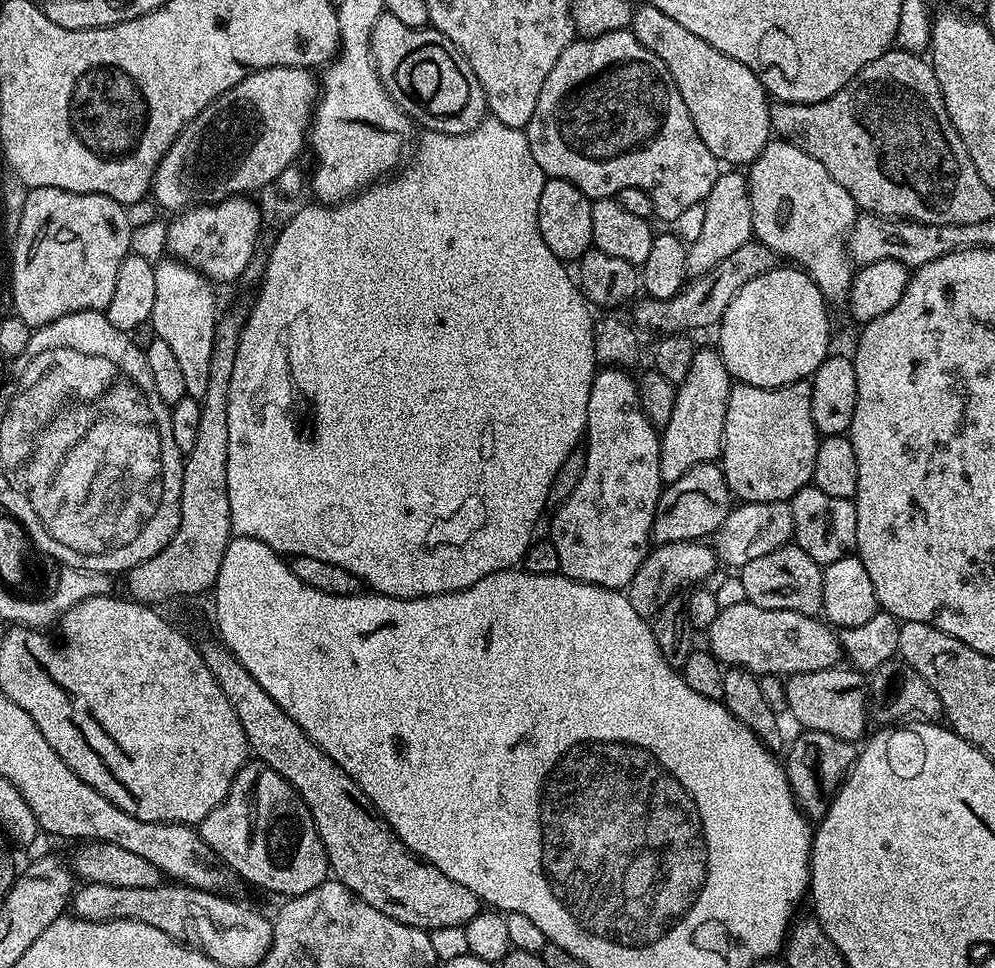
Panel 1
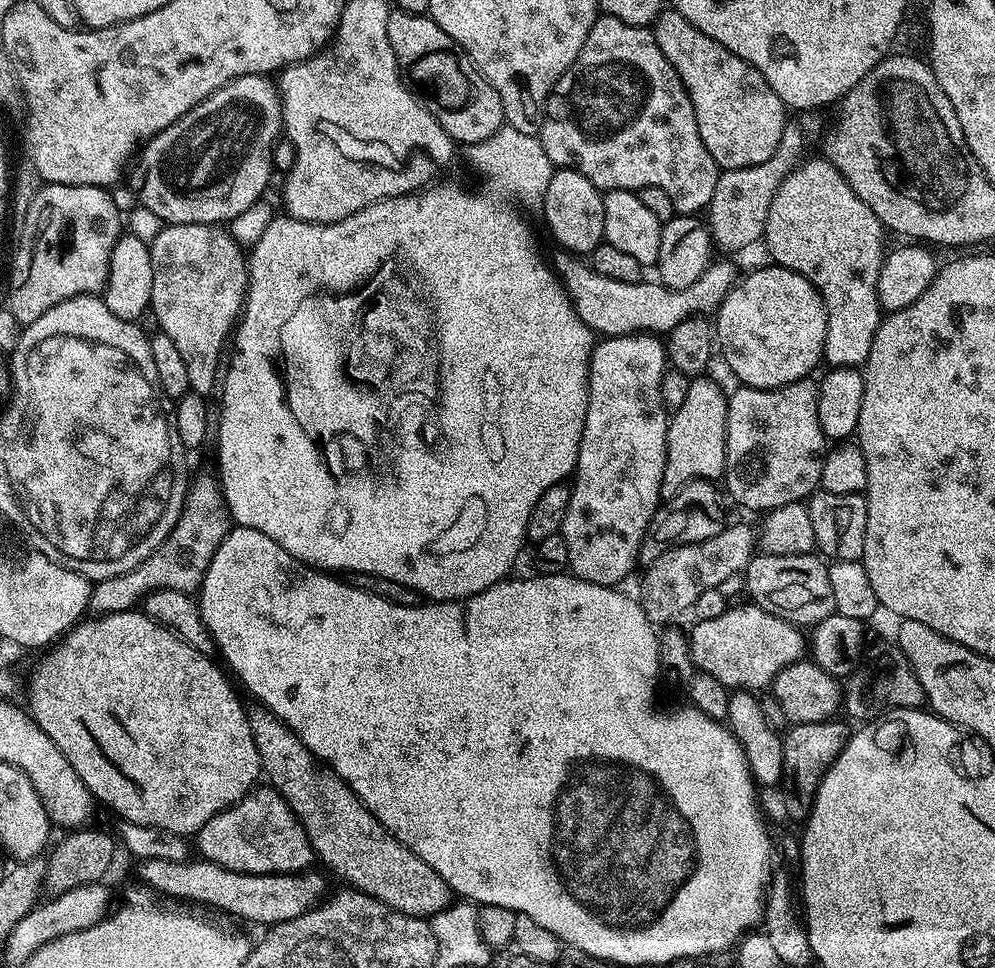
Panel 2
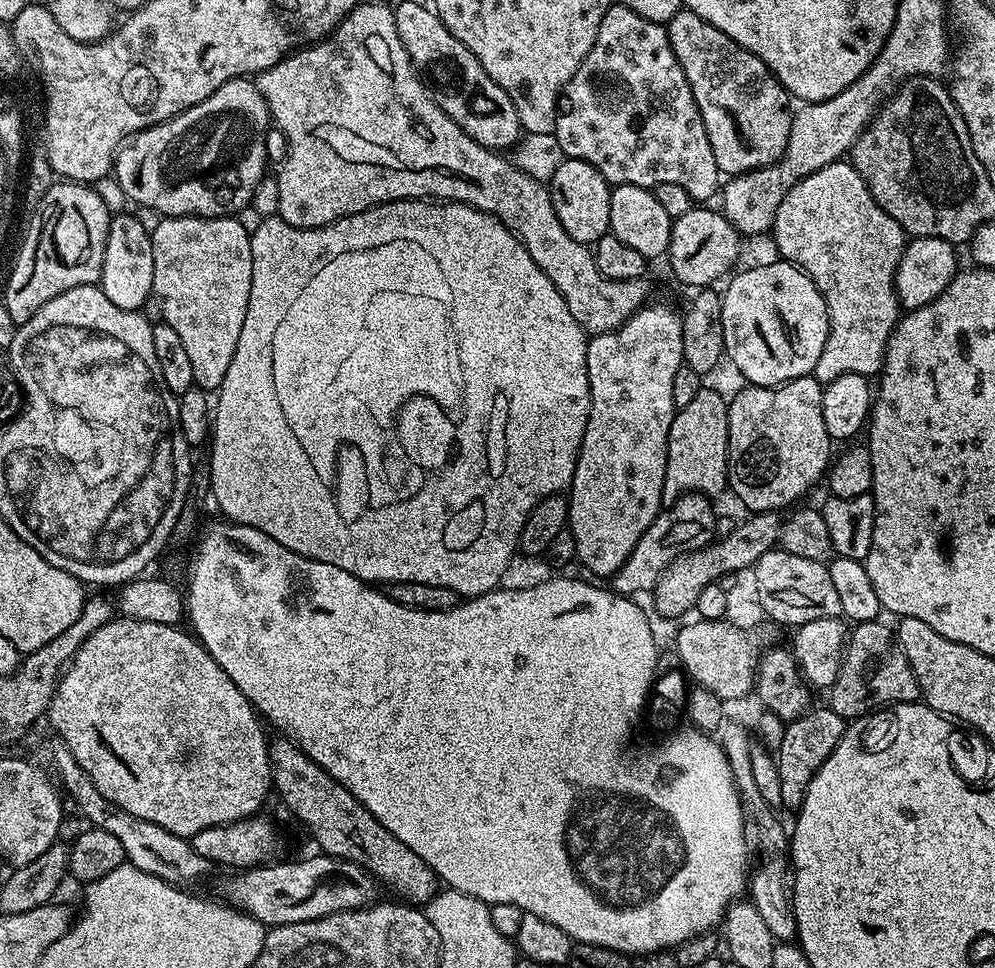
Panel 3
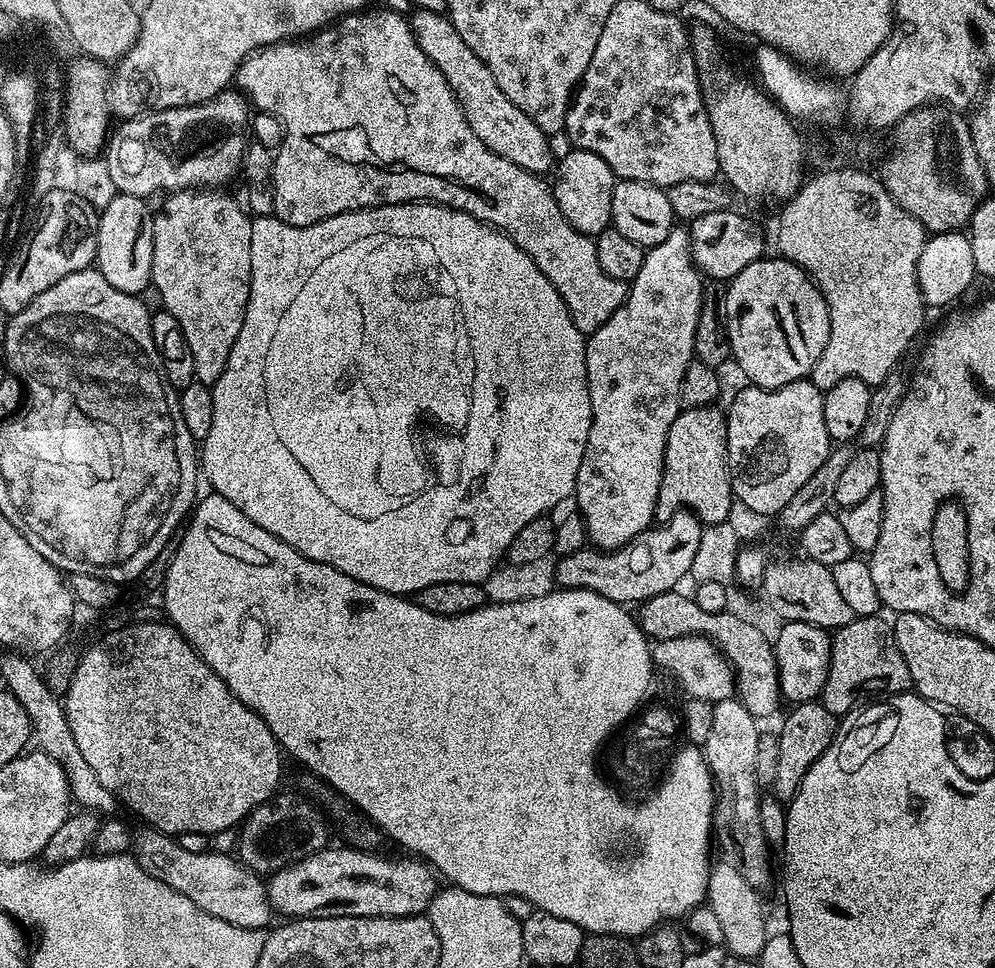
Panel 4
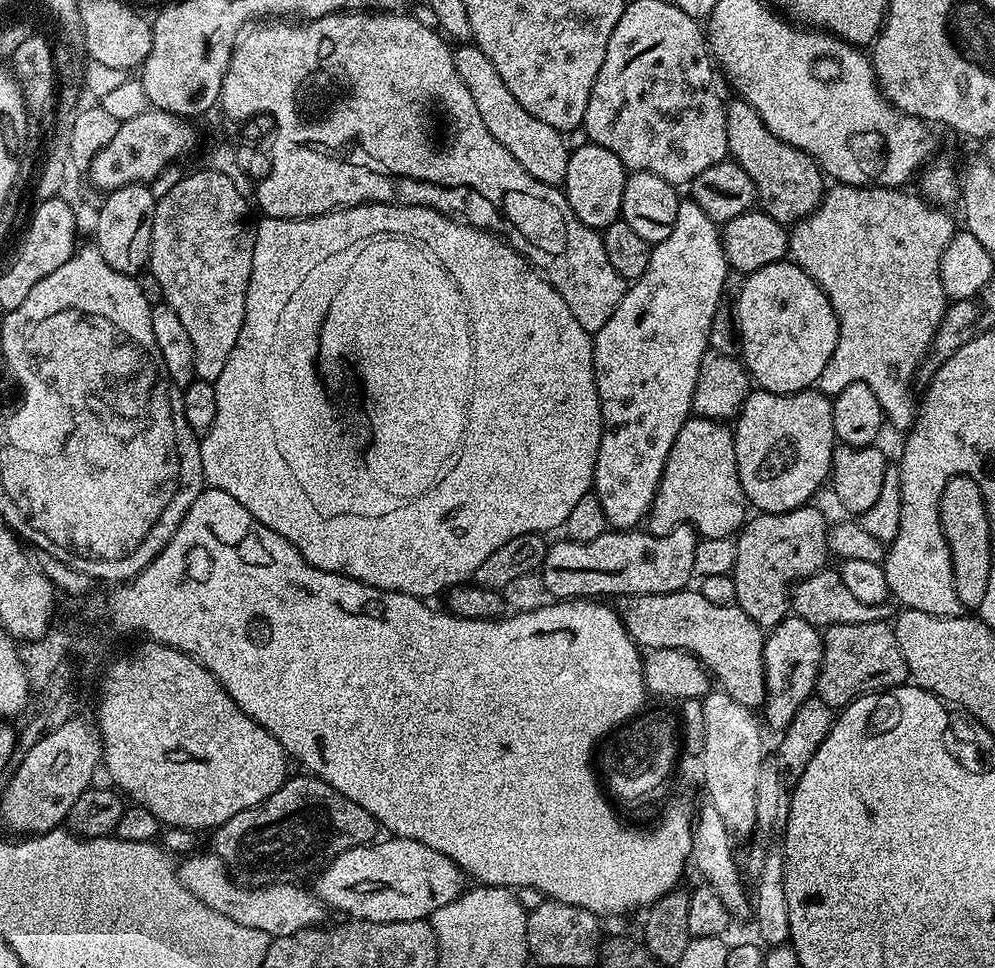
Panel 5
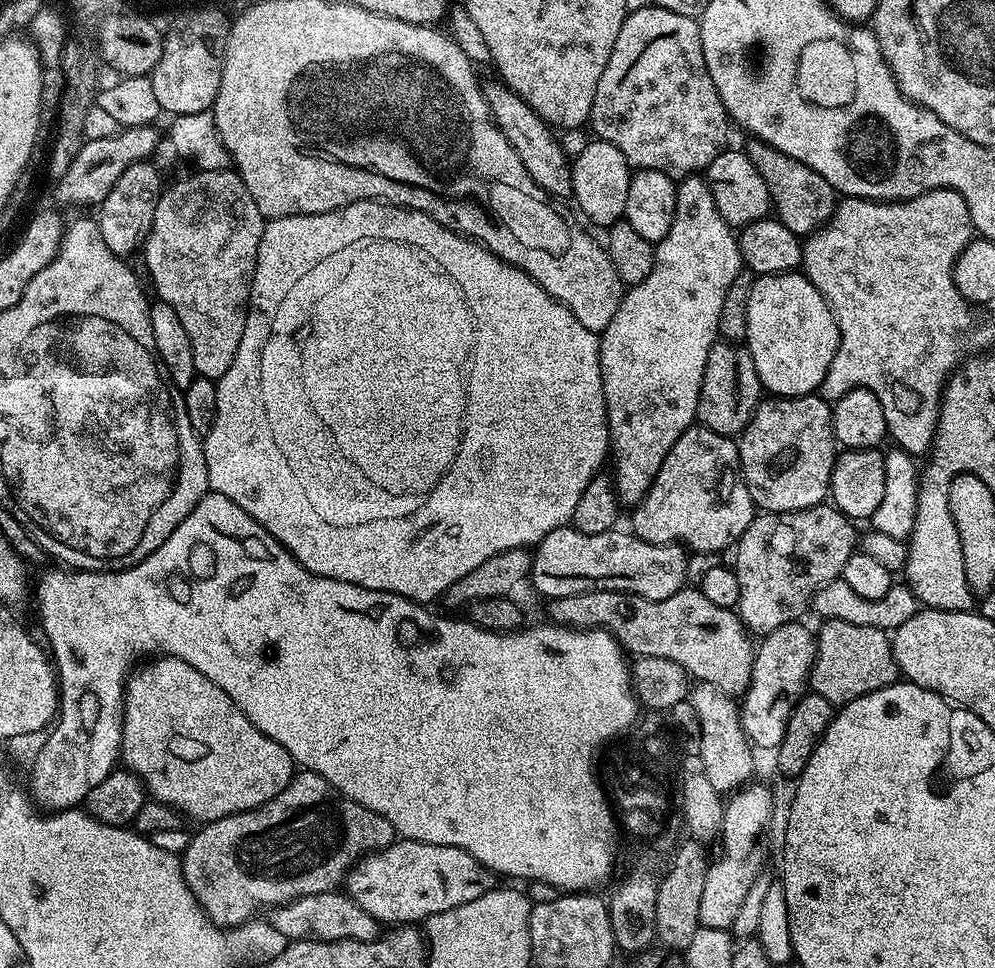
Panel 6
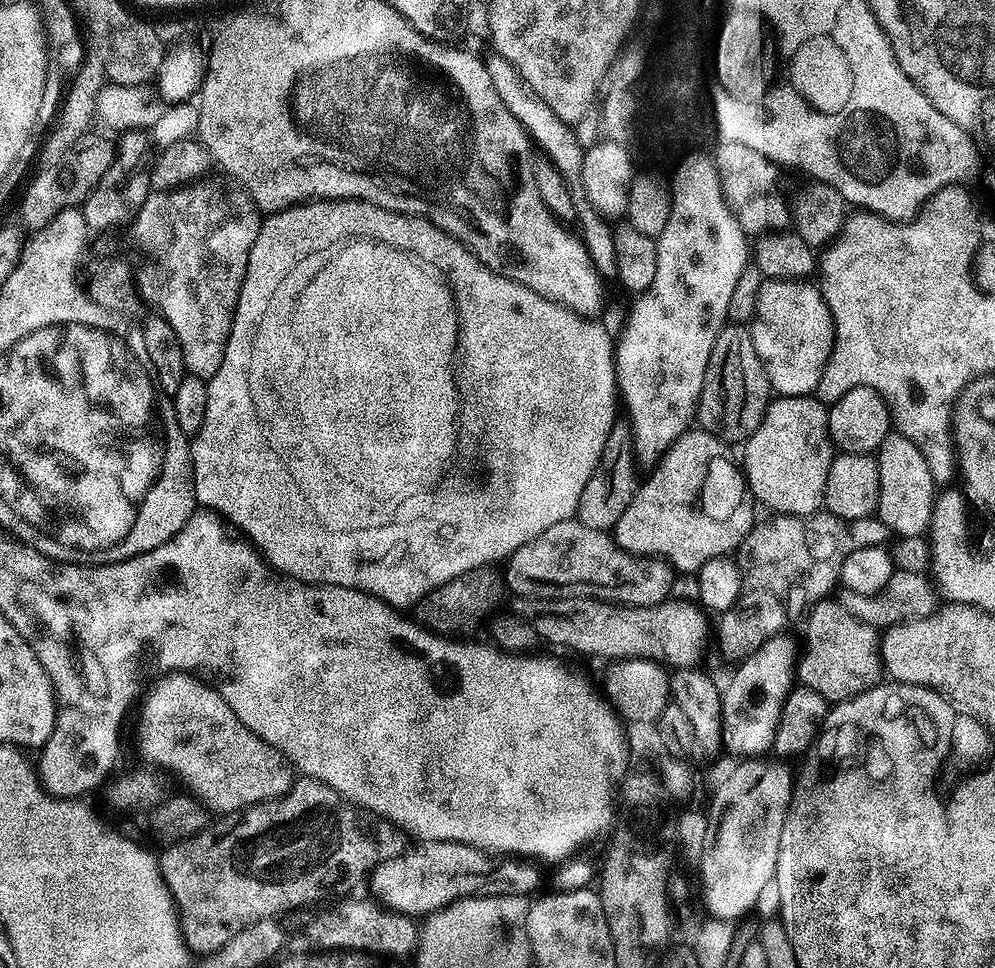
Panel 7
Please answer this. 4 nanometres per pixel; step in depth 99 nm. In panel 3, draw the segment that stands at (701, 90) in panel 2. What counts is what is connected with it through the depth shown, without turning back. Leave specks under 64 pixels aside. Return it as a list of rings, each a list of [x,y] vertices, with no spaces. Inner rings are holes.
[[[681,7],[680,12],[668,20],[666,27],[674,58],[678,58],[680,68],[685,71],[692,87],[719,171],[731,178],[776,163],[786,150],[786,142],[790,138],[794,108],[793,105],[788,105],[788,91],[776,81],[762,58],[750,54],[745,48],[738,46],[738,42],[726,38],[726,34],[722,34],[718,26],[710,26],[710,22],[698,18],[698,14],[685,7]]]

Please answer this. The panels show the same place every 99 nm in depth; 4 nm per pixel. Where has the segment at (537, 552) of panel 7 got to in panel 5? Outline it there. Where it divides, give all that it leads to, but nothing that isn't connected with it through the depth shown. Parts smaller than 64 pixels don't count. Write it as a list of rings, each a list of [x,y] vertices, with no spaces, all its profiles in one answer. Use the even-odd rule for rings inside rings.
[[[680,524],[674,530],[670,530],[670,534],[661,536],[654,536],[647,530],[605,530],[602,535],[590,542],[561,538],[557,544],[553,543],[549,547],[544,559],[544,588],[552,598],[623,598],[678,592],[687,589],[688,579],[693,579],[697,543],[696,529],[686,524]]]

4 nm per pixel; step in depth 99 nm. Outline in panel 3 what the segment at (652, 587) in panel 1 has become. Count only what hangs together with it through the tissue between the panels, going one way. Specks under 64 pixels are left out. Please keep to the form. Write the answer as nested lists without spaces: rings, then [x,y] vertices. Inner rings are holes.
[[[777,511],[755,513],[747,518],[743,525],[737,525],[732,533],[711,546],[692,549],[676,556],[674,562],[663,571],[652,591],[656,610],[662,617],[678,618],[688,612],[690,614],[695,609],[698,595],[706,586],[715,583],[722,578],[720,576],[730,571],[738,572],[753,567],[762,554],[771,551],[779,543],[783,519]]]

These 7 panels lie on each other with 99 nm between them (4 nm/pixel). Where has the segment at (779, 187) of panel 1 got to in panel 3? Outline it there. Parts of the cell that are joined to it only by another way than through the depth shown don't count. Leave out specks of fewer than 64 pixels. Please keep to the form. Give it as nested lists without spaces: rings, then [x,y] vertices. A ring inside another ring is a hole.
[[[838,159],[833,164],[822,166],[822,170],[818,170],[814,174],[802,178],[788,191],[786,198],[782,202],[782,206],[778,206],[778,214],[772,223],[770,236],[771,239],[776,239],[776,248],[781,252],[779,255],[785,261],[799,267],[801,271],[813,280],[814,286],[823,293],[825,304],[828,307],[829,334],[826,338],[825,349],[822,350],[822,356],[818,360],[814,371],[816,379],[825,385],[842,374],[862,374],[869,378],[875,377],[884,366],[884,351],[888,345],[888,339],[891,338],[893,330],[896,329],[896,322],[902,315],[900,301],[896,299],[896,267],[904,253],[904,245],[906,243],[904,228],[898,222],[894,222],[894,218],[890,218],[890,214],[886,214],[886,210],[882,210],[882,206],[878,206],[878,202],[874,202],[874,198],[866,186],[866,182],[858,174],[856,167],[851,162]]]

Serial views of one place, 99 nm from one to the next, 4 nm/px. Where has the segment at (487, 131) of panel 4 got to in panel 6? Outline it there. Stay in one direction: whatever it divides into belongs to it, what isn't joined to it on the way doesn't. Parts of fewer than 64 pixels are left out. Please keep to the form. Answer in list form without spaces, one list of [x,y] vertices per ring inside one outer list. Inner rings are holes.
[[[497,82],[497,84],[483,85],[484,97],[488,103],[488,108],[492,112],[492,120],[506,134],[506,138],[522,158],[522,166],[534,178],[534,182],[548,193],[549,197],[572,196],[572,165],[570,156],[564,153],[564,148],[555,140],[553,129],[545,124],[537,112],[534,111],[516,92],[507,85]]]

